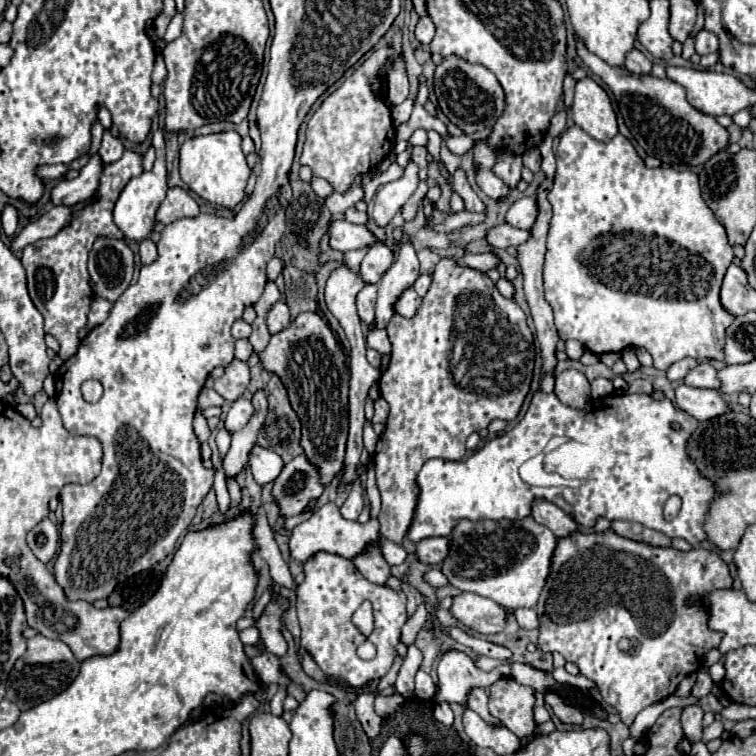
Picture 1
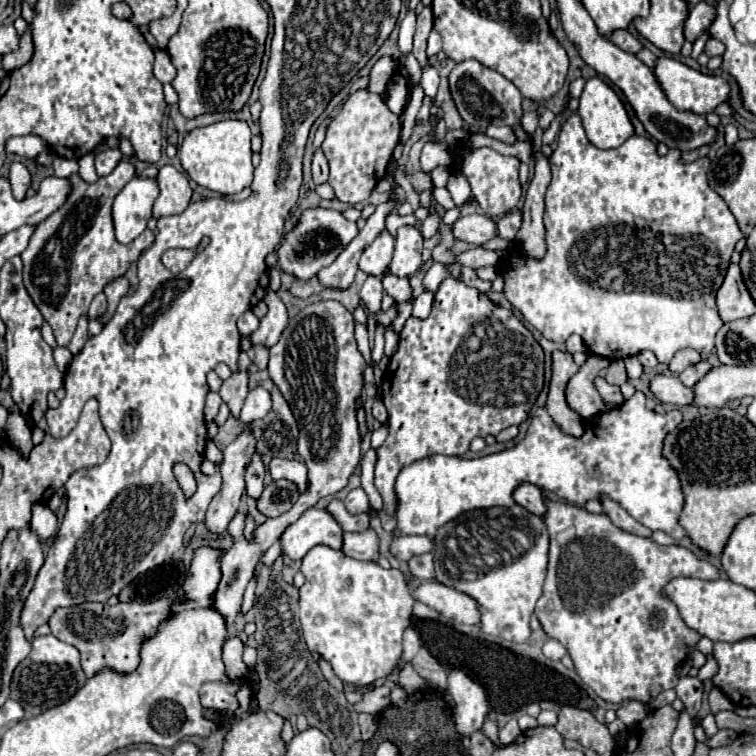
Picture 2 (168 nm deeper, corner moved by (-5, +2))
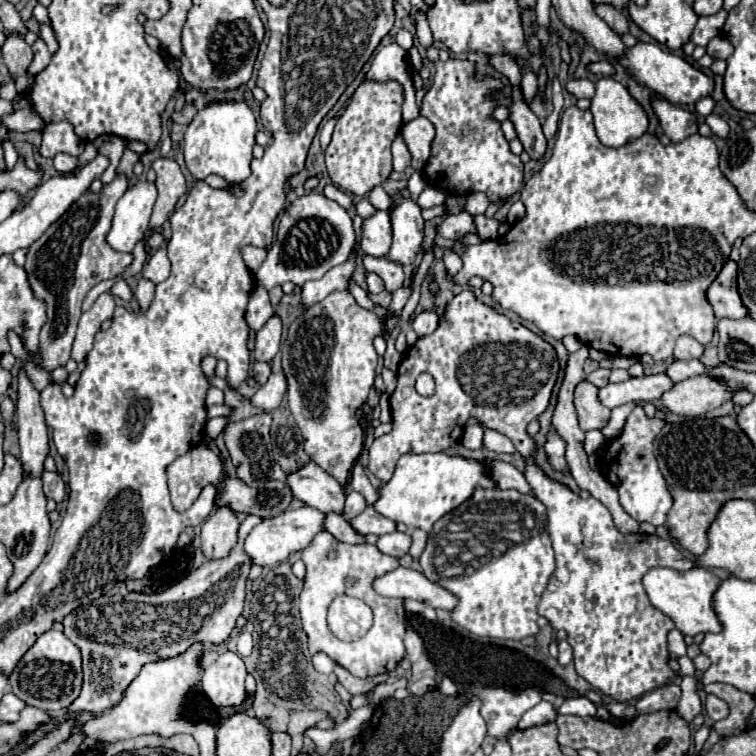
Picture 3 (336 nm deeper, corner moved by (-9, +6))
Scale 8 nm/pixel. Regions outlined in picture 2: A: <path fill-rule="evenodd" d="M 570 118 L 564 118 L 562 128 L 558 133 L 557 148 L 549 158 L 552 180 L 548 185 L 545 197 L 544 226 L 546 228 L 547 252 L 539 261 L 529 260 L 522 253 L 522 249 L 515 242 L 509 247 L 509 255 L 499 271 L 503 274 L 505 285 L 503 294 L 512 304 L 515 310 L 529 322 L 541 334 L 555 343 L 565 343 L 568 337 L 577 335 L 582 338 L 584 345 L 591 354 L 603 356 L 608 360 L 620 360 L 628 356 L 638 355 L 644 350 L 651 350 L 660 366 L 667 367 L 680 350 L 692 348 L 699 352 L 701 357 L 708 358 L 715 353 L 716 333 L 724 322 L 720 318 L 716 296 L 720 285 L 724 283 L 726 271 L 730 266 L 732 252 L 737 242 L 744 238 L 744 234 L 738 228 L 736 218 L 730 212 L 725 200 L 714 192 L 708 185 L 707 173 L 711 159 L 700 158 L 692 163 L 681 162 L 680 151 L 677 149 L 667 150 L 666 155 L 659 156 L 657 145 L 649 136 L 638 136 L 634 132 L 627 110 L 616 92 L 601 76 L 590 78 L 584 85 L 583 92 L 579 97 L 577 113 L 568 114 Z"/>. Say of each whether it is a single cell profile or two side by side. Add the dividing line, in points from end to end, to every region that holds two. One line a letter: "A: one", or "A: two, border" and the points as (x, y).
A: two, border (577, 112), (585, 135), (600, 148), (616, 147), (630, 135), (634, 134)

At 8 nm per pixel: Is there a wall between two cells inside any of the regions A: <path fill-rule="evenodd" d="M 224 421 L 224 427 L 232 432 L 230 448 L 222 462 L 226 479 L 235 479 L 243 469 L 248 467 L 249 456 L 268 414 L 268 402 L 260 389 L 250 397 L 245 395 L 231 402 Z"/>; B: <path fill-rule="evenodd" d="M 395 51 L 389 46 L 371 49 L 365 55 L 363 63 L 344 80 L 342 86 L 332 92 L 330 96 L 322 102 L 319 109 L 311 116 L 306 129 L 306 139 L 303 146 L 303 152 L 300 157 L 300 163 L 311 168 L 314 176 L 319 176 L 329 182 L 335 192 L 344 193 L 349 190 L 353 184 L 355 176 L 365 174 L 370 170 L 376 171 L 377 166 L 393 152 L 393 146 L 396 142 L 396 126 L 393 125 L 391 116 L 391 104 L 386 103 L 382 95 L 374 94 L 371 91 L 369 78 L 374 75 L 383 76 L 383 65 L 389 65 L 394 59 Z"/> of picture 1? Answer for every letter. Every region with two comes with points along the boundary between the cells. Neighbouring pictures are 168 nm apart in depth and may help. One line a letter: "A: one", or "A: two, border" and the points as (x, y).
A: two, border (250, 396), (250, 402), (254, 411), (244, 426), (232, 433)
B: one

